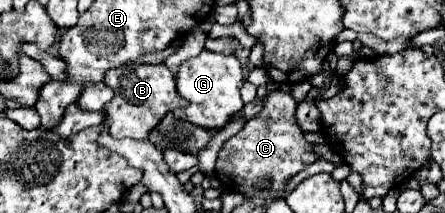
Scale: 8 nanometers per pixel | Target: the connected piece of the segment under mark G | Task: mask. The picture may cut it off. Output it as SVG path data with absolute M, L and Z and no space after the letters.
M203 49L197 57L183 61L179 67L177 91L181 97L189 101L189 105L185 109L177 109L175 117L179 117L181 121L189 121L191 125L197 125L207 131L221 129L243 107L243 101L239 95L239 89L243 83L245 79L241 73L239 59L235 55L221 55L221 53L211 53Z

